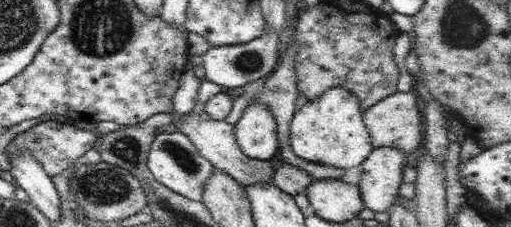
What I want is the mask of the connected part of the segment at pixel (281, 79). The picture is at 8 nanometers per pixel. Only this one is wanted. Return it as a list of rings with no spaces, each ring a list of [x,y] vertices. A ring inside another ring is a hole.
[[[293,40],[290,45],[286,48],[284,53],[280,56],[280,61],[278,66],[274,69],[274,72],[269,75],[266,82],[264,83],[264,89],[259,97],[253,99],[255,103],[263,103],[265,107],[271,109],[273,117],[275,117],[275,123],[277,123],[277,130],[279,133],[279,148],[281,148],[281,157],[283,161],[290,163],[291,166],[299,168],[313,177],[314,180],[331,178],[335,180],[341,179],[343,177],[345,170],[339,167],[333,167],[331,165],[322,165],[321,163],[313,163],[311,161],[304,160],[302,157],[297,157],[292,151],[290,145],[289,137],[289,125],[291,120],[293,120],[293,115],[296,112],[296,97],[300,94],[300,91],[297,89],[297,78],[294,68],[294,55],[297,52],[297,43]]]

